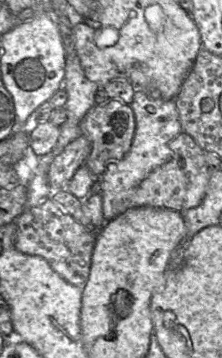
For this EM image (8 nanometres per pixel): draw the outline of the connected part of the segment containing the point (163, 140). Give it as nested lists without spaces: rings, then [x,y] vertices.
[[[136,90],[130,106],[135,117],[135,133],[130,150],[122,159],[109,163],[99,178],[105,222],[121,215],[117,214],[117,203],[127,199],[153,170],[171,158],[169,143],[182,132],[175,100],[152,98],[145,91]]]

